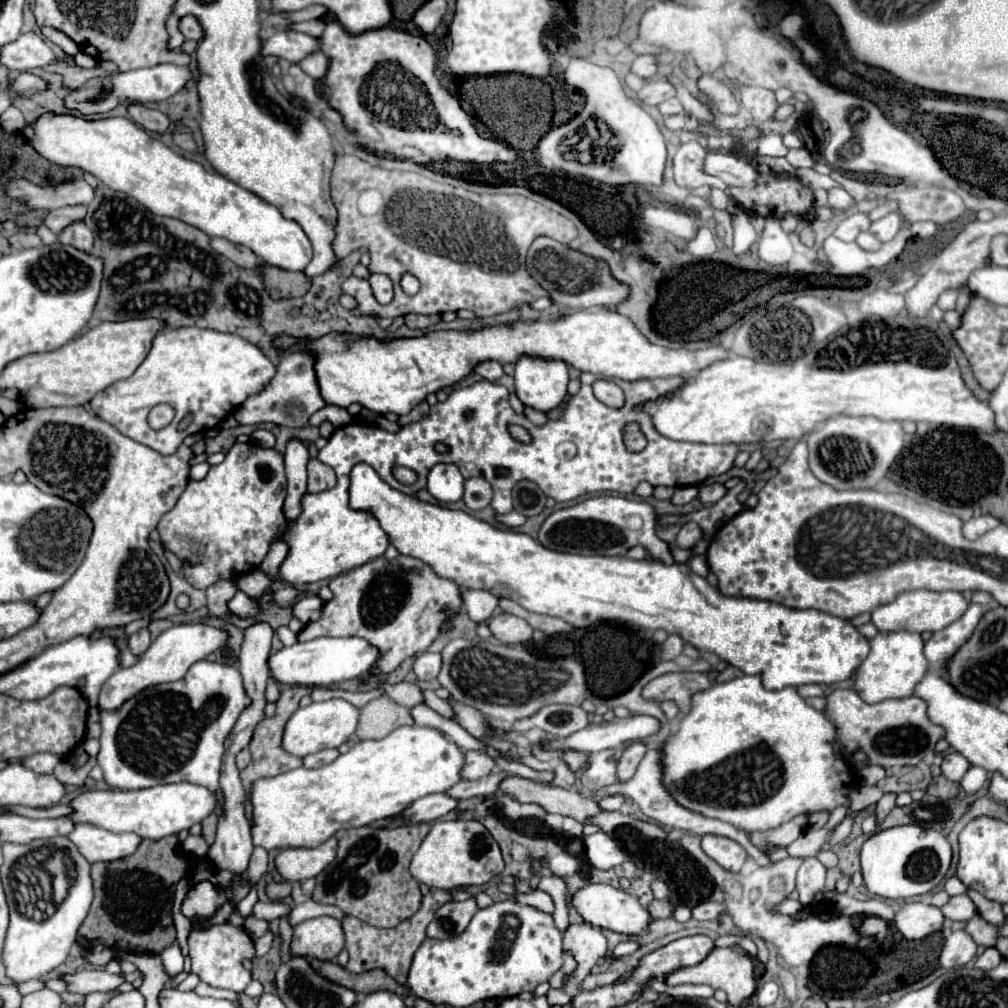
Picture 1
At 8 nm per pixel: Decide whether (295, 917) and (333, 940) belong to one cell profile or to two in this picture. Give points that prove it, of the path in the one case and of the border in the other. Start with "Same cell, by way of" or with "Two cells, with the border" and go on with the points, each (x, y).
Two cells, with the border (294, 929), (301, 922), (311, 918), (318, 918), (319, 916), (332, 916), (341, 921)

